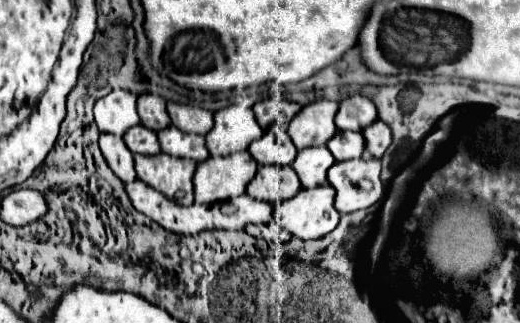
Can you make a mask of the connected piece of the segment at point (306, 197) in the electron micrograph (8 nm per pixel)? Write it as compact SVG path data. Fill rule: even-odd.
M321 184L321 188L301 190L293 200L275 206L275 216L281 226L295 238L313 240L331 232L339 224L339 212L333 206L331 184Z

